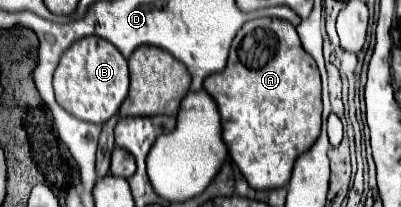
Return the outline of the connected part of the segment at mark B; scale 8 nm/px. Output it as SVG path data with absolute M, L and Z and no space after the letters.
M88 36L74 42L60 58L60 64L54 72L54 92L58 104L72 116L104 124L114 116L128 94L130 78L128 64L124 56L108 40L100 36Z

